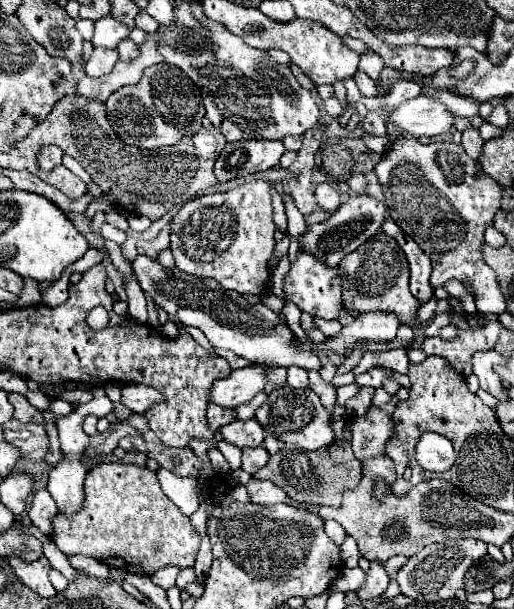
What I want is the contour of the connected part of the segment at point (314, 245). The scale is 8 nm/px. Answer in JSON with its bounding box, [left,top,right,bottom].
[300,194,390,266]

